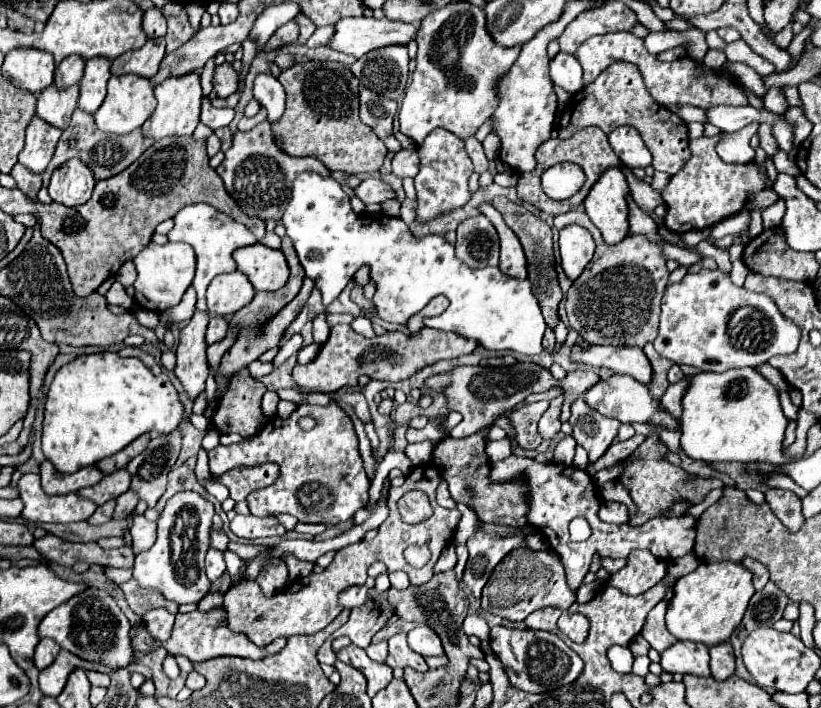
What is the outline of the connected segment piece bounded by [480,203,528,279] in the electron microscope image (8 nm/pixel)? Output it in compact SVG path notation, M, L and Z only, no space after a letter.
M482 203L480 213L484 213L488 219L492 219L492 223L500 235L500 265L498 265L500 271L510 277L526 279L528 277L528 263L524 257L524 249L522 249L518 237L514 235L514 231L508 229L502 215L492 205Z

